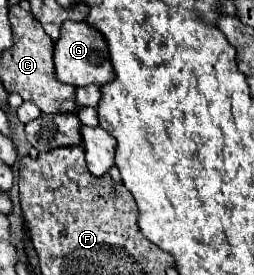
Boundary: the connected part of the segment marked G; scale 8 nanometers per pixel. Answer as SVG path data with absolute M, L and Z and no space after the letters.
M68 21L62 25L60 29L60 39L54 43L54 69L56 69L56 77L62 83L74 85L74 87L84 87L84 85L106 85L114 79L114 69L110 65L110 57L108 57L108 47L104 37L84 25L84 21L74 23Z

